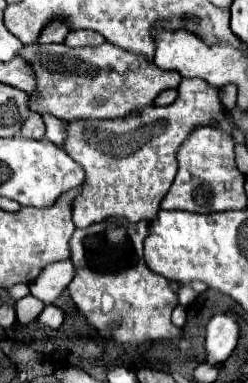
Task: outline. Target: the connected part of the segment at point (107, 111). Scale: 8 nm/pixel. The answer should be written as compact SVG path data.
M109 41L97 47L31 43L23 45L17 55L31 65L37 79L35 93L29 97L29 109L55 115L65 123L77 119L123 119L137 113L137 109L151 107L161 91L177 89L183 79L179 73L159 69L147 57L119 49Z

